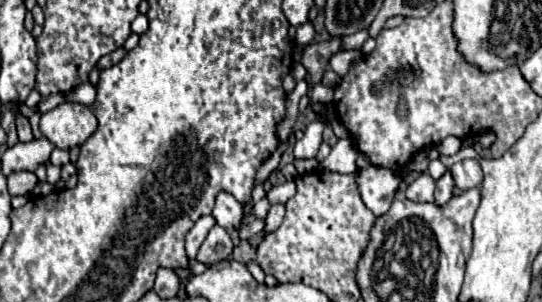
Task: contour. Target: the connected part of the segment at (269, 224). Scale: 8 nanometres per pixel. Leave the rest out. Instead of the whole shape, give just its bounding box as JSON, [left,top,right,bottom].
[264,204,284,234]

